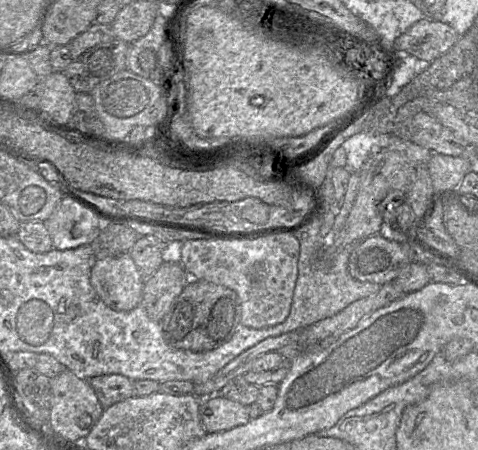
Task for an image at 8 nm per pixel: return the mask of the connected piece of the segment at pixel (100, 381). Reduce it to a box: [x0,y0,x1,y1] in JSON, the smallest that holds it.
[88,374,135,409]

